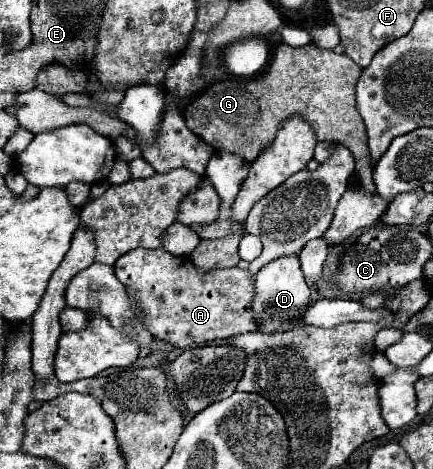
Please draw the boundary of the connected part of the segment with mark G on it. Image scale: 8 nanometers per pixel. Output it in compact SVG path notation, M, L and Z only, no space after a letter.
M283 43L277 47L273 63L263 71L263 75L251 79L229 77L213 81L201 95L185 105L183 117L187 127L215 151L235 153L247 163L253 163L259 153L273 143L281 123L297 115L313 127L317 141L335 141L345 145L357 161L361 183L375 189L371 183L367 131L355 107L355 85L359 75L361 67L347 55L323 51L311 43L302 47Z

